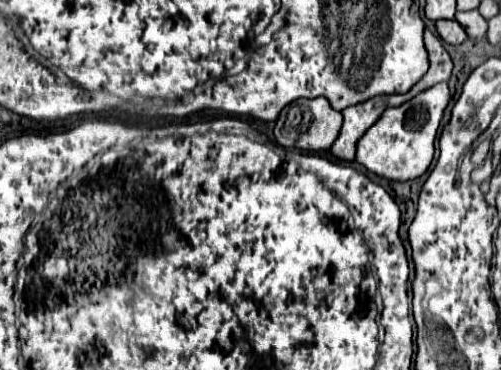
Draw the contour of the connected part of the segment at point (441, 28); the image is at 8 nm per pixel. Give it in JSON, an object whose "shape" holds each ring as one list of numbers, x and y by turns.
{"shape":[[453,19,451,21,437,21,435,27,437,27,437,33,441,35,441,39,449,45,461,45,467,39,467,33,463,31,463,27,459,23,455,23]]}

